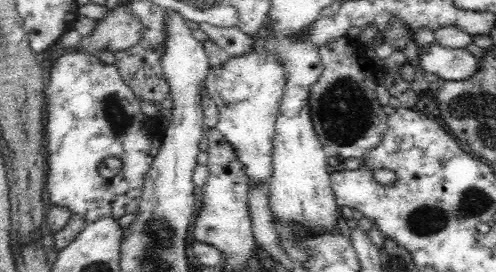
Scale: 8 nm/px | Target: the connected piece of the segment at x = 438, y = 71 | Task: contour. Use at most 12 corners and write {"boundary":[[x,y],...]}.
{"boundary":[[435,42],[418,50],[422,72],[464,81],[479,70],[467,49]]}

